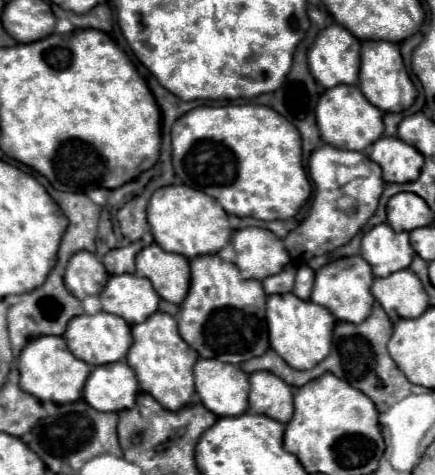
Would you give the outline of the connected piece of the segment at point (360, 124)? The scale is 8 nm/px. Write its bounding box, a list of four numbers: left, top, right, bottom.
[317,85,383,151]

